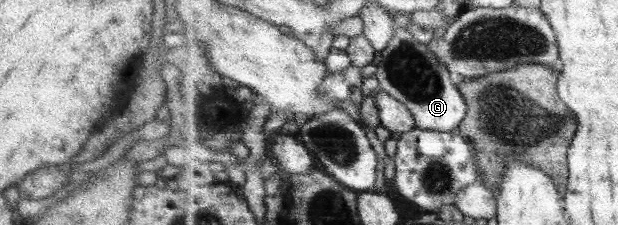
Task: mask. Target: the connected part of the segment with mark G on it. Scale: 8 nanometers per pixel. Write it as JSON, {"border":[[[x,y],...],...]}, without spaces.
{"border":[[[398,28],[380,57],[373,84],[406,105],[414,114],[418,128],[441,132],[458,130],[467,114],[465,97],[453,82],[450,70],[430,51],[429,44],[420,44],[412,33]]]}

